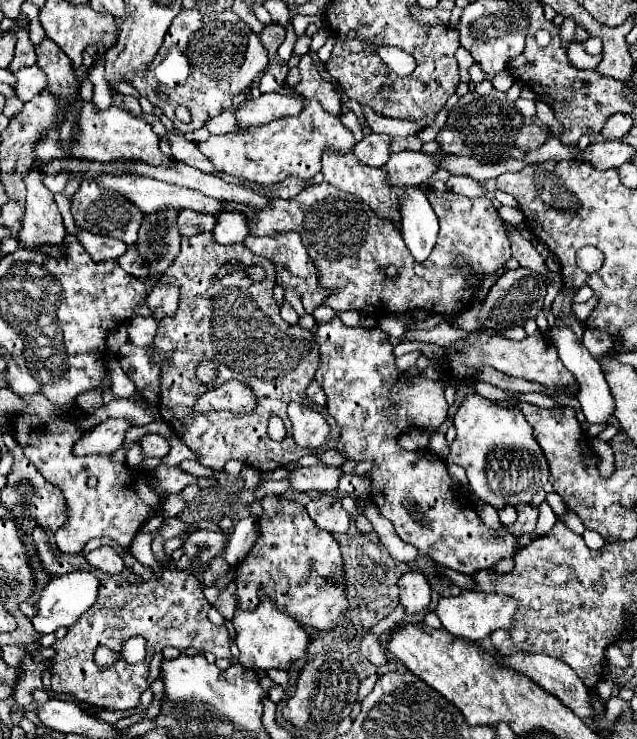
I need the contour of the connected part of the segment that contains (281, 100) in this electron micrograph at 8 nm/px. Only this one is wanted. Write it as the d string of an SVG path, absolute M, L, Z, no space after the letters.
M264 93L258 99L248 99L238 111L236 119L240 127L264 125L274 119L298 115L304 109L302 95L282 95L282 93Z

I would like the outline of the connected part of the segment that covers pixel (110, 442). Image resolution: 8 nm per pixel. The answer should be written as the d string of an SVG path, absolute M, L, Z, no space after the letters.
M106 419L74 445L74 455L114 453L124 443L126 431L130 427L132 423L128 419Z

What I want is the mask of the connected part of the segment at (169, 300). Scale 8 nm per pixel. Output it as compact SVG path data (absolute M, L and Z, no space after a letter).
M158 281L152 287L152 293L146 297L146 305L156 311L156 319L162 319L164 315L174 315L174 311L178 309L178 287Z

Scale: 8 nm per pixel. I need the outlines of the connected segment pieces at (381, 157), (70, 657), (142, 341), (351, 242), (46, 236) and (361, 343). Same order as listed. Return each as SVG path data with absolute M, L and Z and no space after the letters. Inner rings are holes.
M370 133L354 145L354 155L370 167L382 167L390 159L390 135Z
M36 527L32 533L34 549L38 551L42 569L50 577L58 577L72 571L88 571L96 573L100 587L98 587L98 603L94 603L76 625L68 627L68 635L52 645L56 651L52 659L52 691L74 695L80 703L100 707L100 709L114 709L114 711L126 711L140 705L140 695L148 689L148 675L150 675L150 659L154 653L160 653L164 647L176 647L176 649L196 649L200 653L212 651L214 657L226 657L232 659L230 653L230 639L224 625L216 627L208 619L208 611L212 605L206 601L200 581L188 573L178 569L162 569L160 577L152 571L152 567L140 565L134 557L124 551L126 571L120 575L108 575L102 573L84 559L84 555L64 555L58 549L52 549L52 543L48 543L48 535L44 529ZM140 565L140 573L144 575L144 585L136 587L126 581L132 567ZM142 635L146 639L146 661L140 665L130 665L124 659L118 659L110 667L98 667L94 663L94 651L98 645L106 645L114 653L120 653L120 647L126 639Z
M134 317L128 321L128 335L134 345L150 347L158 331L158 321L154 317Z
M330 183L312 185L294 199L270 199L270 205L262 209L244 207L242 213L246 215L250 235L300 233L318 269L320 285L330 291L322 305L332 307L336 313L358 311L374 317L382 317L384 311L406 315L410 309L460 313L472 299L470 285L474 283L474 276L479 276L480 280L498 271L512 257L510 241L506 239L504 225L500 225L498 211L486 197L470 199L452 191L430 189L428 201L440 219L440 233L424 263L410 257L396 221L380 219L364 201ZM456 255L467 256L462 260L463 267L452 265ZM382 267L398 267L396 275L400 275L400 283L392 283L392 277L388 277Z
M32 169L26 173L26 209L22 217L22 247L34 249L46 243L62 243L64 241L64 225L62 215L54 203L52 191L42 185L42 175Z
M332 319L330 323L318 325L316 341L320 345L320 367L314 379L322 385L328 397L328 405L326 405L328 413L338 421L342 429L338 449L344 451L348 459L374 461L374 467L368 473L372 479L370 497L378 505L380 513L392 521L398 537L414 545L420 553L430 555L436 563L466 575L474 575L482 569L490 569L498 559L506 555L514 555L516 537L510 533L496 533L484 527L472 503L468 499L460 501L460 495L456 495L456 483L450 479L443 460L428 451L407 451L396 445L396 437L412 425L422 429L432 429L446 421L448 403L444 399L442 383L422 377L416 377L414 383L410 383L406 375L398 373L394 365L392 345L388 343L388 337L380 329L346 327L340 319Z

